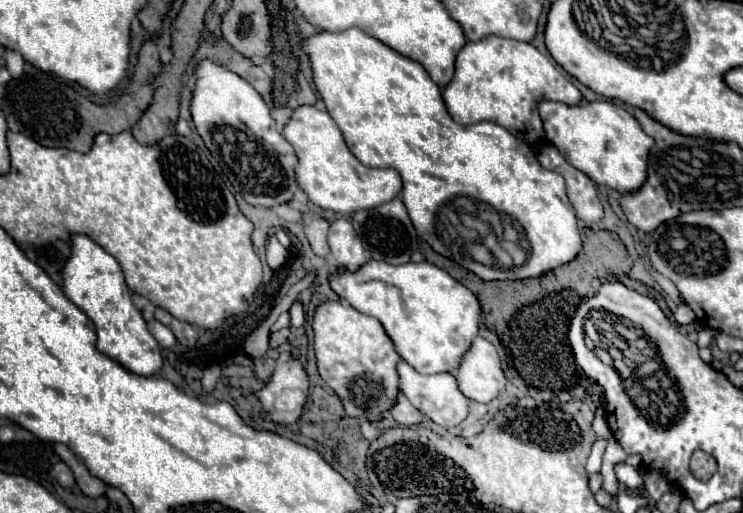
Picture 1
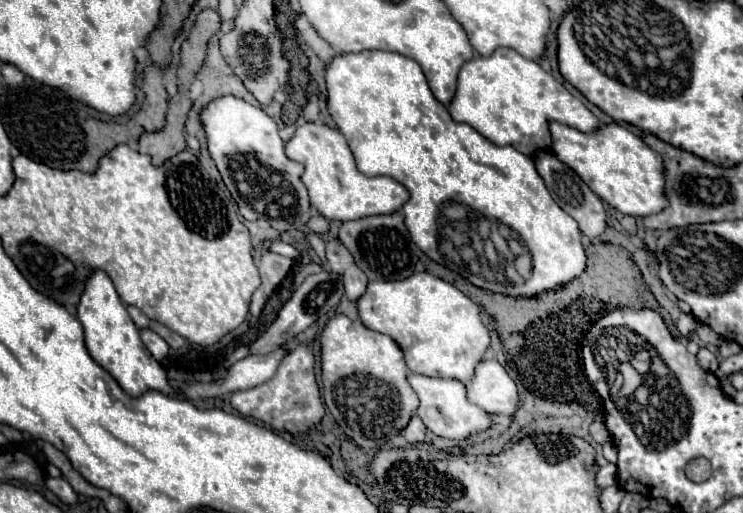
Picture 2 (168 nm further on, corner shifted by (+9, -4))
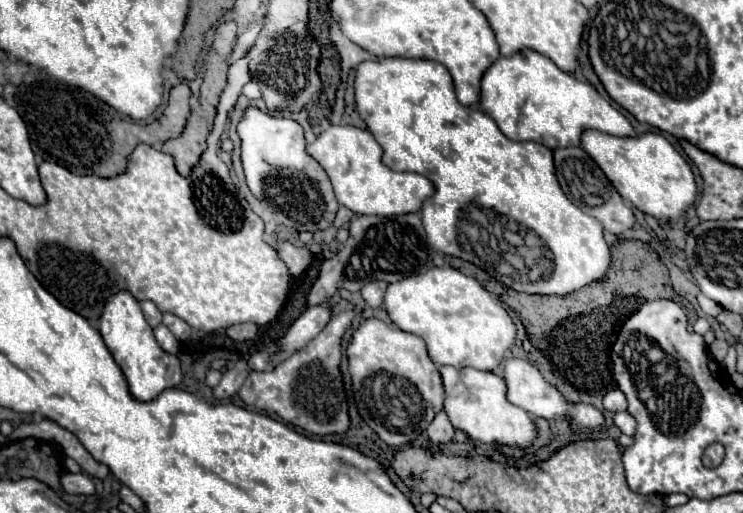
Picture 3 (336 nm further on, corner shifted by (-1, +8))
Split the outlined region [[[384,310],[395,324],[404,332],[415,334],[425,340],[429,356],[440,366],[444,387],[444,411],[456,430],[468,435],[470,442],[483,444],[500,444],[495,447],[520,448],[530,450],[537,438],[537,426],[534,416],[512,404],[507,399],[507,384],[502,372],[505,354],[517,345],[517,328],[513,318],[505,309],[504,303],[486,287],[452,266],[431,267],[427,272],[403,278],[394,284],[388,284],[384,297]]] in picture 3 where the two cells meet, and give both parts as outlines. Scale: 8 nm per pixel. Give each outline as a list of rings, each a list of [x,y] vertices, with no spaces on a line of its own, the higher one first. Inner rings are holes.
[[[452,266],[431,267],[425,273],[388,284],[384,310],[392,324],[425,340],[431,360],[440,367],[501,370],[505,354],[517,345],[517,328],[504,303],[478,280]]]
[[[440,367],[444,387],[444,411],[456,430],[468,435],[470,442],[500,444],[495,447],[530,450],[537,438],[534,416],[507,399],[507,384],[499,370],[487,372],[476,368]]]

